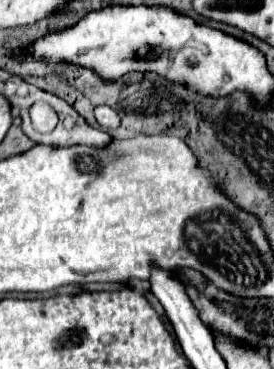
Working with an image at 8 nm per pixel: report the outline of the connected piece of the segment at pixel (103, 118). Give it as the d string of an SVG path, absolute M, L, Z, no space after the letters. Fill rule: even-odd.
M96 106L94 116L96 116L96 122L106 126L106 128L118 128L120 126L120 116L110 106Z

